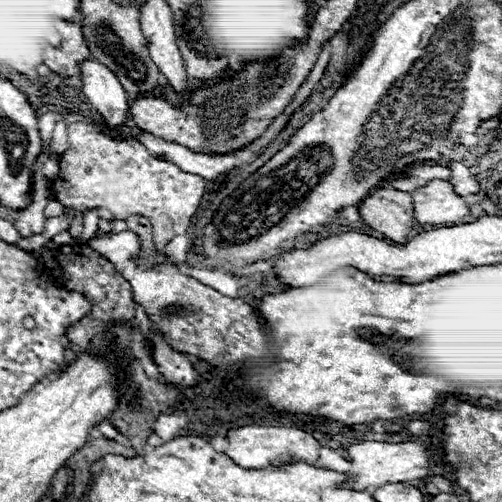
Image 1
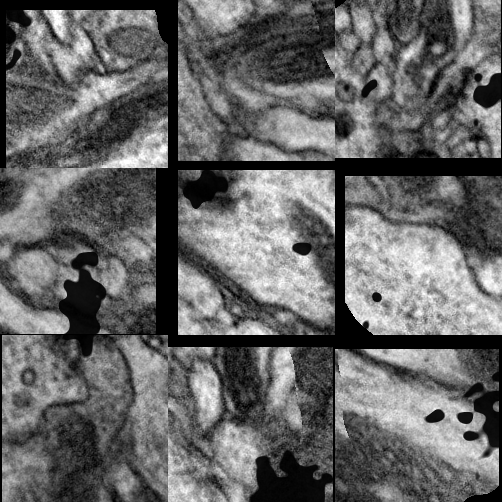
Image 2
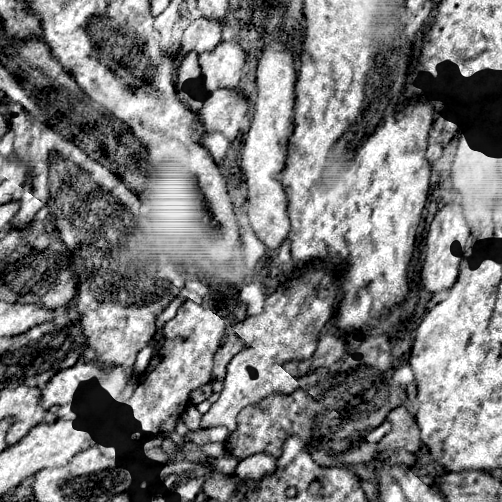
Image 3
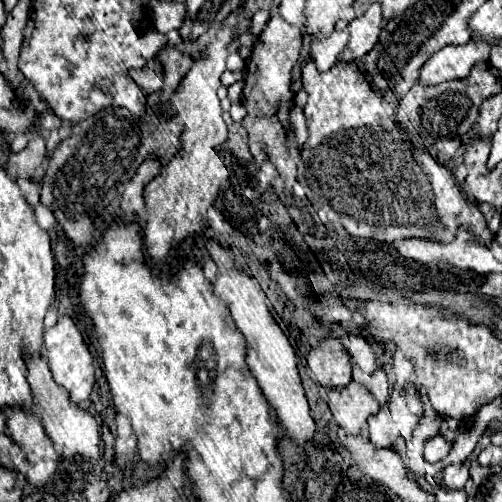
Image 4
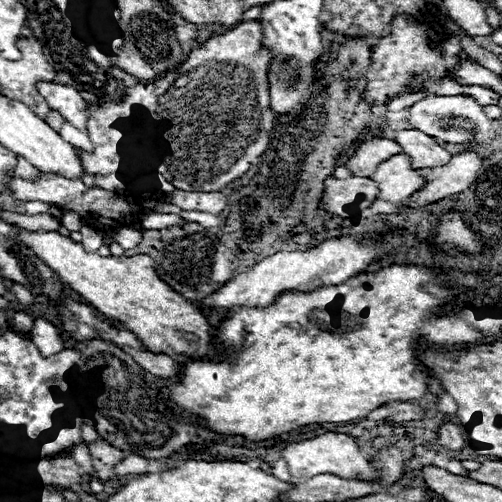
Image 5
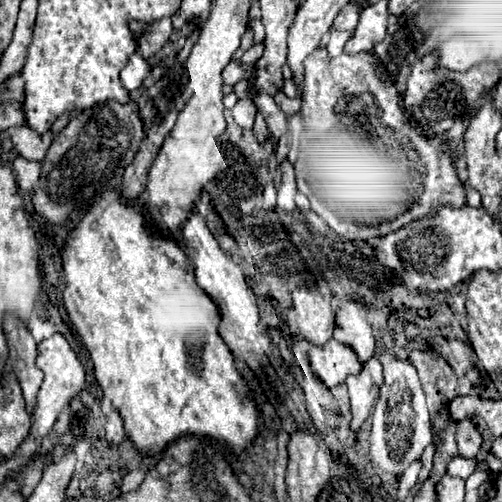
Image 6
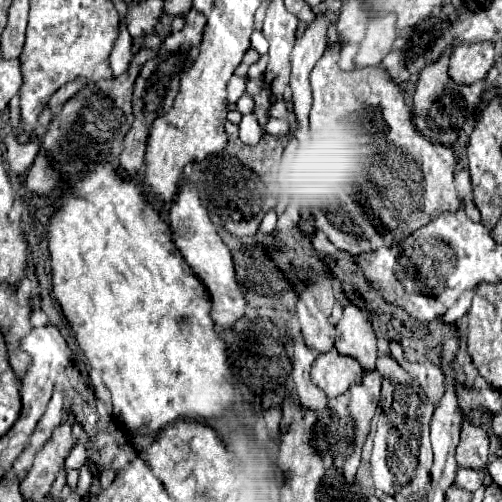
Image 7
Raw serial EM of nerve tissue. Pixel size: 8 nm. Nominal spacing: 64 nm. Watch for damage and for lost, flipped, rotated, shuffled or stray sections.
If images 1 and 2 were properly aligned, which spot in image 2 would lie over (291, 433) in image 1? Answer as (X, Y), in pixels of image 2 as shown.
(204, 276)

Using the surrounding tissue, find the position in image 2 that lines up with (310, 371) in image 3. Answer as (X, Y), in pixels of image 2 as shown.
(109, 452)

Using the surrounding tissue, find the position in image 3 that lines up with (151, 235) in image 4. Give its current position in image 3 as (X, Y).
(321, 318)

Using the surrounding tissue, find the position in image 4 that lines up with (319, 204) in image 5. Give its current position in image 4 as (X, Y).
(315, 326)

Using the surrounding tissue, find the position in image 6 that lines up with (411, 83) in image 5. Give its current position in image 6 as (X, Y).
(434, 370)

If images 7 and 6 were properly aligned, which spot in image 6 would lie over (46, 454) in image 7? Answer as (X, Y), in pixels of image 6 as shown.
(51, 470)

